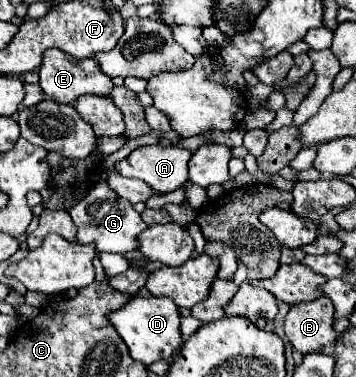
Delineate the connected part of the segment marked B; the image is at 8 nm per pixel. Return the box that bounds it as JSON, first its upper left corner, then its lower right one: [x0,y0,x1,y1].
[284,295,336,355]

